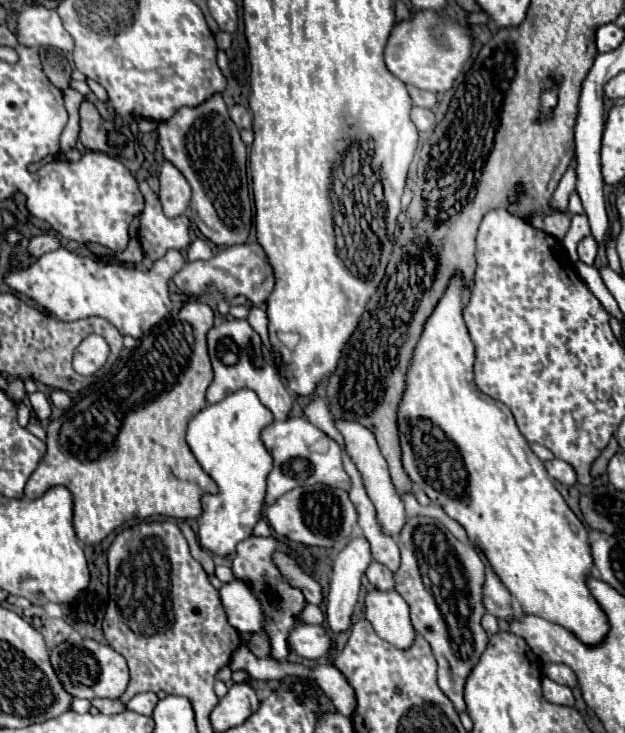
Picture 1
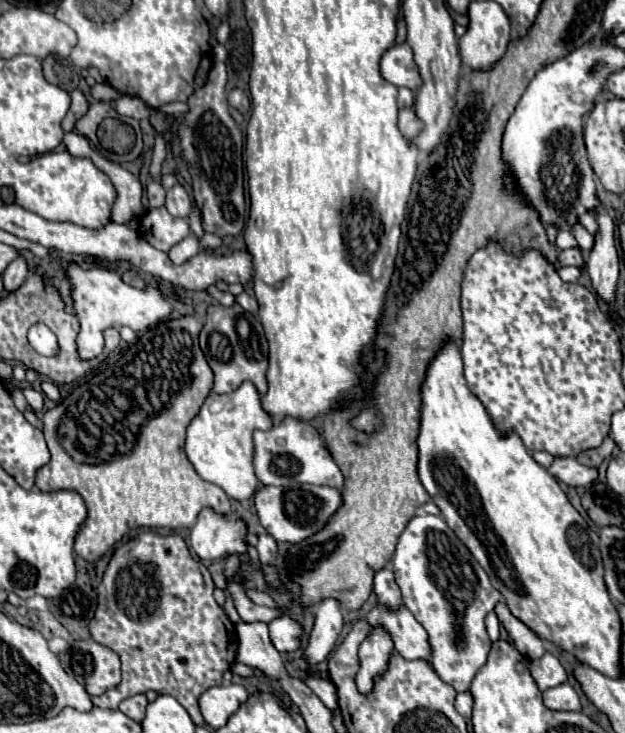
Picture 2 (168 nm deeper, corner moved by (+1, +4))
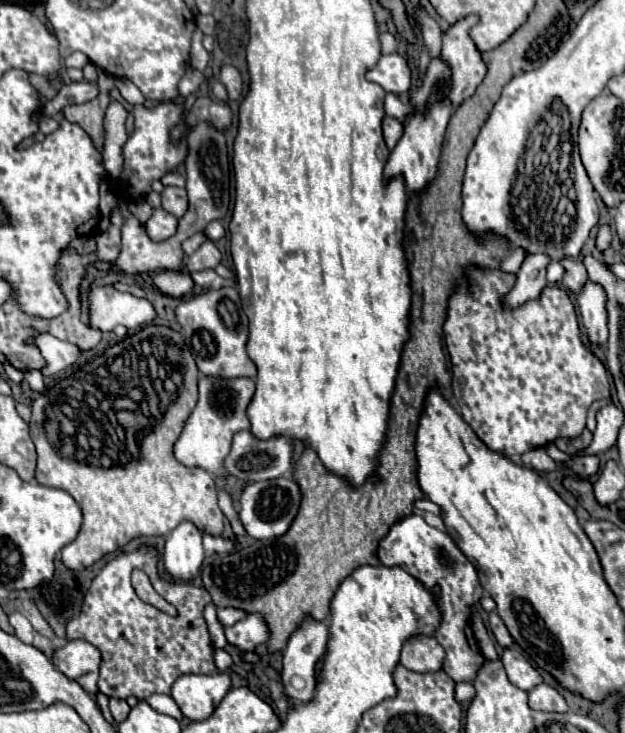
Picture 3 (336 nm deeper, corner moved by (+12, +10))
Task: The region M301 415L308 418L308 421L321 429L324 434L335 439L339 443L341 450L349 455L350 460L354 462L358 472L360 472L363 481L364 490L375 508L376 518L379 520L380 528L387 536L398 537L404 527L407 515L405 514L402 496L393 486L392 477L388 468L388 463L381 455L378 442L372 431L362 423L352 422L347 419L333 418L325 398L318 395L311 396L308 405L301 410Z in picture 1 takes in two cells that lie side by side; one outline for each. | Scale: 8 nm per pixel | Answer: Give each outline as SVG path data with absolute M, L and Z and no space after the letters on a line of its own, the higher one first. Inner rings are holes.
M313 394L311 399L309 399L308 405L301 410L301 415L307 417L308 421L318 427L318 429L321 429L324 434L330 436L332 439L335 439L335 441L339 443L341 450L345 450L343 437L334 426L333 416L330 414L325 398Z
M333 418L333 423L343 437L344 451L349 455L350 460L354 462L358 472L360 472L364 490L374 505L381 530L387 536L398 537L404 527L407 515L404 511L404 503L402 503L403 497L396 491L396 486L393 486L388 463L385 457L381 455L376 437L362 423L340 418Z

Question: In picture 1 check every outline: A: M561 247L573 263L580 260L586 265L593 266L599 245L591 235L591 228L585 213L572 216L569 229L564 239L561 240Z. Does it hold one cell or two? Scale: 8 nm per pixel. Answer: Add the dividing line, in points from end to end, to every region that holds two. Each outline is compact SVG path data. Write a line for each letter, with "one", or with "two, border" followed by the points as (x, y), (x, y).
A: two, border (590, 234), (584, 236), (577, 243), (576, 251), (579, 259)

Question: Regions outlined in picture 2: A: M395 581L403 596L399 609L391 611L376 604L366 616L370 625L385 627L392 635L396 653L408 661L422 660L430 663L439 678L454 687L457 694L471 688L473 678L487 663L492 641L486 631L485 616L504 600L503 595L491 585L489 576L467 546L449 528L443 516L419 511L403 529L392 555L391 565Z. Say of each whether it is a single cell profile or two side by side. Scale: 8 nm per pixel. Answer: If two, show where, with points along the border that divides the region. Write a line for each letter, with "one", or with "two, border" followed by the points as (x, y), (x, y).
A: two, border (403, 603), (428, 635), (428, 643), (431, 647), (430, 662)

